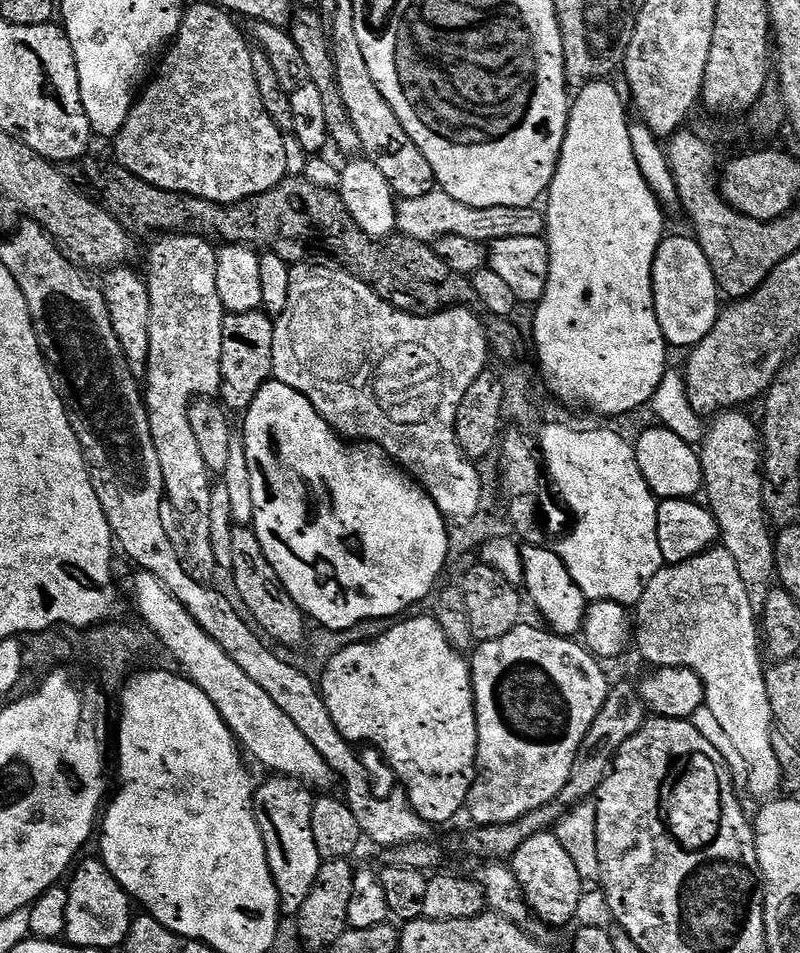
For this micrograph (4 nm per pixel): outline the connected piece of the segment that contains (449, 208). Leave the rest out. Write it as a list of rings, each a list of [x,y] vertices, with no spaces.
[[[434,190],[430,194],[422,194],[422,198],[406,198],[397,203],[396,232],[402,236],[408,236],[412,240],[425,242],[434,242],[439,236],[446,234],[459,234],[461,238],[470,238],[482,245],[502,238],[543,237],[546,232],[546,216],[543,211],[536,211],[535,207],[475,208],[466,206],[466,202],[458,202],[454,198],[450,198],[450,194],[446,194],[443,190]]]

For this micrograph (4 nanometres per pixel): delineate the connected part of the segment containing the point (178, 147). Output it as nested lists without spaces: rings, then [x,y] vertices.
[[[208,2],[208,4],[189,3],[185,7],[184,17],[180,23],[178,34],[175,40],[171,41],[167,51],[163,53],[163,56],[165,55],[164,61],[161,62],[160,69],[156,72],[156,77],[154,77],[154,72],[151,79],[143,85],[142,91],[137,95],[130,114],[122,126],[122,130],[114,137],[114,144],[116,144],[115,159],[123,168],[130,170],[130,174],[134,174],[162,190],[183,192],[186,196],[206,198],[215,204],[236,204],[240,200],[257,196],[274,186],[278,186],[278,182],[289,175],[288,152],[284,149],[285,133],[270,118],[270,114],[266,114],[266,106],[262,106],[262,98],[258,98],[258,82],[254,82],[253,49],[250,47],[242,28],[239,28],[235,22],[237,23],[229,13],[222,8],[216,7],[215,3],[212,2]]]

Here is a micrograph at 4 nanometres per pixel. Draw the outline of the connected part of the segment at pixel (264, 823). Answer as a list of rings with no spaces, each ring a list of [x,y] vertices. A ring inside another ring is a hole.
[[[279,774],[273,775],[264,785],[254,792],[254,815],[256,825],[262,834],[262,842],[266,850],[266,858],[270,866],[270,874],[274,878],[274,886],[280,895],[280,907],[285,913],[299,913],[302,902],[310,894],[314,882],[318,878],[321,858],[318,846],[314,846],[312,830],[311,795],[303,792],[301,781]]]

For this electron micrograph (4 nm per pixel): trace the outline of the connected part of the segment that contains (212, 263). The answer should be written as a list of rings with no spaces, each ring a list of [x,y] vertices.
[[[164,234],[157,240],[160,241],[148,252],[146,271],[150,302],[150,358],[146,377],[148,388],[146,384],[142,395],[148,407],[154,450],[158,450],[158,466],[162,466],[164,494],[170,508],[172,504],[180,519],[180,532],[184,535],[183,555],[187,563],[189,560],[196,567],[197,577],[208,578],[216,568],[210,538],[213,481],[202,450],[198,450],[198,442],[194,442],[188,411],[193,400],[212,398],[220,391],[222,322],[226,313],[222,298],[218,298],[217,249],[202,236]]]

